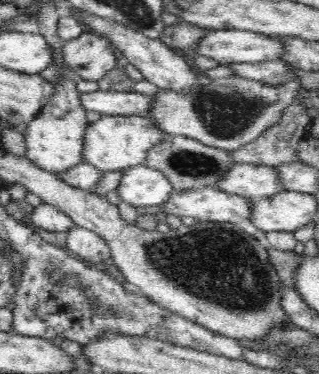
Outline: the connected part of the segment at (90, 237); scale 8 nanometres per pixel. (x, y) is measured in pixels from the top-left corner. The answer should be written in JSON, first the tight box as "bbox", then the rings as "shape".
{"bbox":[67,227,113,268],"shape":[[[73,227],[67,233],[67,248],[73,256],[78,255],[79,260],[83,260],[90,266],[102,268],[104,263],[113,265],[113,257],[111,249],[97,233],[83,229],[81,227]]]}

